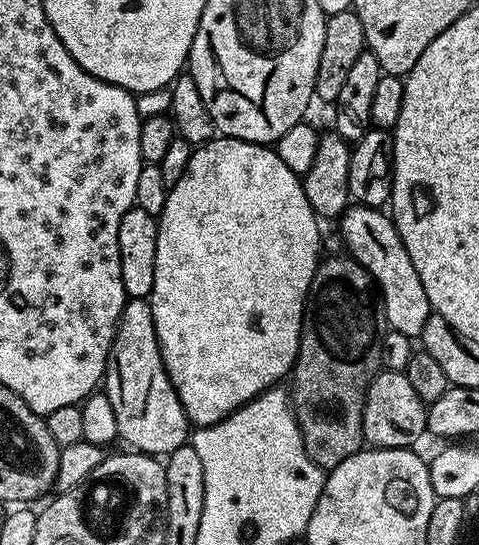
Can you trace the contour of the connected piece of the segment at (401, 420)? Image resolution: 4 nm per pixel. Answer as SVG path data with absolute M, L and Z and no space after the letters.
M382 369L371 381L363 405L364 442L370 448L375 447L408 447L426 434L425 413L427 404L415 393L411 381L407 381L404 371Z

